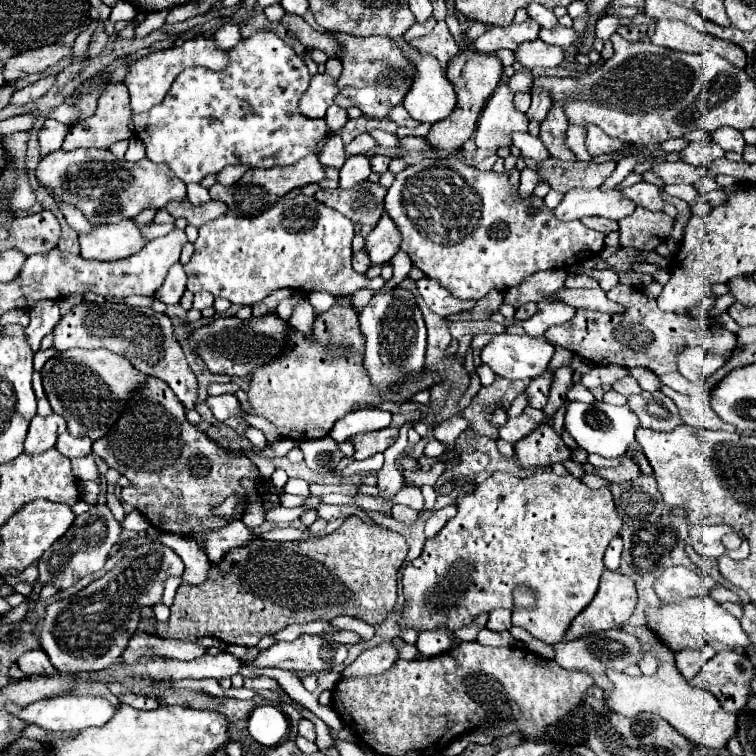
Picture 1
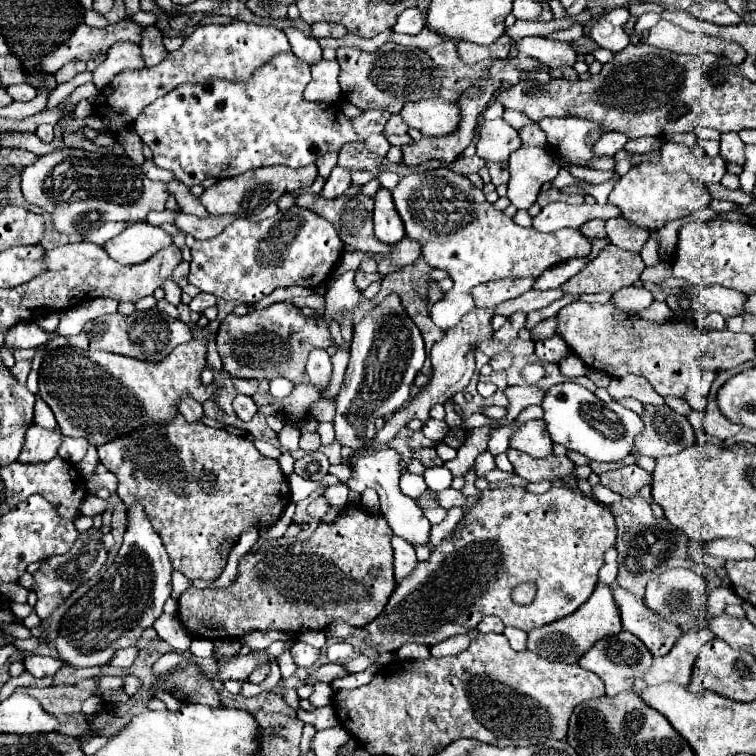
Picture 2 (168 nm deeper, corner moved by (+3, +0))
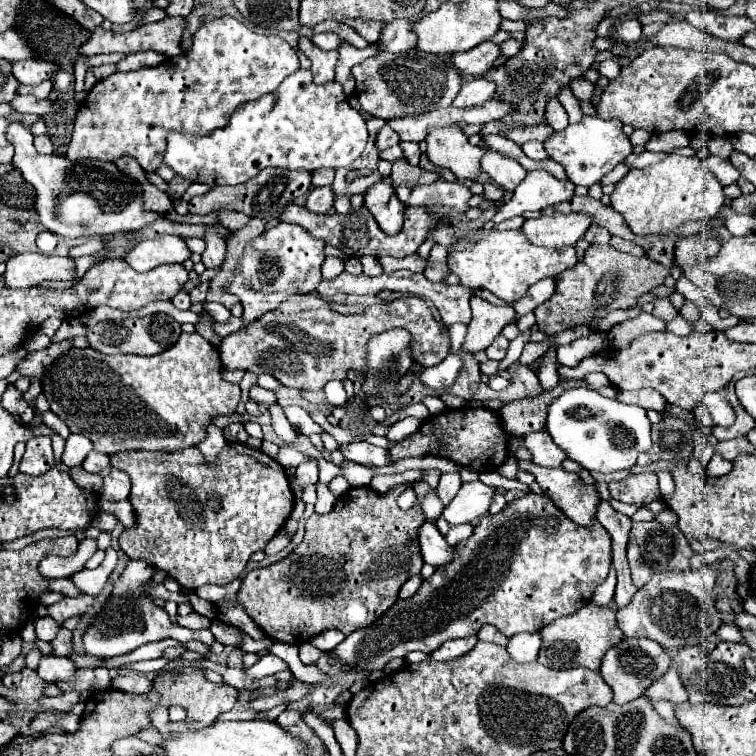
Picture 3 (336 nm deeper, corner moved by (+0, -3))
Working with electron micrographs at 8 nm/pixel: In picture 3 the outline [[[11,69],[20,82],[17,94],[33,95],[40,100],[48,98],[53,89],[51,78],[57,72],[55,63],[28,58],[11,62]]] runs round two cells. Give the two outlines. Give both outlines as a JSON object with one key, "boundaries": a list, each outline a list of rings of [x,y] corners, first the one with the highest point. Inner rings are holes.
{"boundaries":[[[[28,58],[11,62],[14,77],[22,85],[36,86],[43,81],[51,80],[57,72],[57,66],[52,62]]],[[[51,80],[43,81],[36,86],[22,85],[18,86],[17,94],[20,95],[33,95],[36,99],[44,100],[50,95],[50,91],[53,89],[53,83]]]]}

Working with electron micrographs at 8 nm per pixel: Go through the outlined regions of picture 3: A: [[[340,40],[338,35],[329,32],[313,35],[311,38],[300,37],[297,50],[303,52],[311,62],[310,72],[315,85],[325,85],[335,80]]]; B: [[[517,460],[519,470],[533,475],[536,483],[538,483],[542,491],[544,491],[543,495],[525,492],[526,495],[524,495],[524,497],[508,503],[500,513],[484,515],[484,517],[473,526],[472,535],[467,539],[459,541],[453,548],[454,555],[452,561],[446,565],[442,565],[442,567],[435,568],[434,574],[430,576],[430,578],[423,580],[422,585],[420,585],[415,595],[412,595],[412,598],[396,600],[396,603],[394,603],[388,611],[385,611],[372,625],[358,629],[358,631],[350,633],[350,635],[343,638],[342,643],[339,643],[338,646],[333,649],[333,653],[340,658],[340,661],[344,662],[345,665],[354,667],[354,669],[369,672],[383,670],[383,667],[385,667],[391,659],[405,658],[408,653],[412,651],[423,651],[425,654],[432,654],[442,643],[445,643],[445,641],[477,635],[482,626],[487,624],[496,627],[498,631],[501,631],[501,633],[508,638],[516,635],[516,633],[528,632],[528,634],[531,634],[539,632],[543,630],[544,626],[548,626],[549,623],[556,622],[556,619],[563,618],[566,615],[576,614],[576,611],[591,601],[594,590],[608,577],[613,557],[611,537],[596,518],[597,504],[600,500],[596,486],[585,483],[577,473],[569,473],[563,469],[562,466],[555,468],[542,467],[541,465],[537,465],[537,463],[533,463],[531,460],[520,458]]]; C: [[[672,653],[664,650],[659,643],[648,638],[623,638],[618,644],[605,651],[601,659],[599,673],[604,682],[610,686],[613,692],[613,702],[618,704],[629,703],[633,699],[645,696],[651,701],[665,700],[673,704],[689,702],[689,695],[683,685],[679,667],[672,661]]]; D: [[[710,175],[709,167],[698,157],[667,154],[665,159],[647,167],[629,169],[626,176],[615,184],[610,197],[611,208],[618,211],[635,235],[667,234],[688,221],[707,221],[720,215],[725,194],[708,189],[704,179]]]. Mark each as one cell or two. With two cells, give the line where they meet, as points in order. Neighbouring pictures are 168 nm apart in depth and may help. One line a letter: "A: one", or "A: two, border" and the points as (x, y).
A: two, border (311, 38), (318, 47), (324, 50), (337, 50)
B: two, border (543, 495), (545, 494), (577, 524), (587, 526), (595, 516)
C: two, border (673, 662), (645, 689), (643, 695)
D: one

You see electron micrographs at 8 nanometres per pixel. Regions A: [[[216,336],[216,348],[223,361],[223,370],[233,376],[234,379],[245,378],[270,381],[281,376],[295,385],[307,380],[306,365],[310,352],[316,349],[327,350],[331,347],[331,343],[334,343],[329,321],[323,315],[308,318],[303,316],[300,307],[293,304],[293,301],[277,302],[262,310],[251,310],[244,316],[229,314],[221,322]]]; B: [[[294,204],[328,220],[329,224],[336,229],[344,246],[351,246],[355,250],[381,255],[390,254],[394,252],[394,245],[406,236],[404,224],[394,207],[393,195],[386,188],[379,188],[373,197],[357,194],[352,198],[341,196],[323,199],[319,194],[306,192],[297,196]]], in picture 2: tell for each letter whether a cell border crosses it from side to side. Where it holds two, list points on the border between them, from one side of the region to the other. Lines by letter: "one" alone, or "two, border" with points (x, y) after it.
A: one
B: two, border (373, 197), (373, 233), (381, 242), (393, 245)

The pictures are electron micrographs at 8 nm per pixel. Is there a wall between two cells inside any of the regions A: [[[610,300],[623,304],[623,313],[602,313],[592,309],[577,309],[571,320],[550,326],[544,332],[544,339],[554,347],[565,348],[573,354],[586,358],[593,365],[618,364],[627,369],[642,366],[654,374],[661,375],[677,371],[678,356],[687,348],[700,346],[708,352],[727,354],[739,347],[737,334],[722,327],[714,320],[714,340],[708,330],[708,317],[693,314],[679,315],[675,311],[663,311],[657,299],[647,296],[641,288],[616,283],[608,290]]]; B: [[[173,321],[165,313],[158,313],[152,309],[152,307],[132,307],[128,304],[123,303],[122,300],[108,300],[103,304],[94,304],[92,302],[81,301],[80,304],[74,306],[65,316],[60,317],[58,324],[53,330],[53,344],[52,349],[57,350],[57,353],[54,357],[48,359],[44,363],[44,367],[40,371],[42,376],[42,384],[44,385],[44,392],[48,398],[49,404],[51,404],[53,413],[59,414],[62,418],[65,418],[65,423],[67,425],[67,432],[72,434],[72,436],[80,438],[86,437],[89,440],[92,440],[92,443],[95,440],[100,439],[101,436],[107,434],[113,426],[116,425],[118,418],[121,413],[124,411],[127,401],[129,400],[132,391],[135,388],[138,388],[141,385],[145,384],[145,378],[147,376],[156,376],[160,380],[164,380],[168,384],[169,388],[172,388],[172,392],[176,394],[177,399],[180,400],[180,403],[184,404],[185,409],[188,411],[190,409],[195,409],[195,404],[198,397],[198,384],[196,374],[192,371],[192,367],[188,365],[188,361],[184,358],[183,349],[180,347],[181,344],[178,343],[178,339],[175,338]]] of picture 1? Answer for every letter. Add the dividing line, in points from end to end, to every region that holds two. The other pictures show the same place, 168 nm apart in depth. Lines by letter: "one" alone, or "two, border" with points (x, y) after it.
A: one
B: two, border (57, 352), (71, 347), (105, 348), (124, 357), (147, 375)

